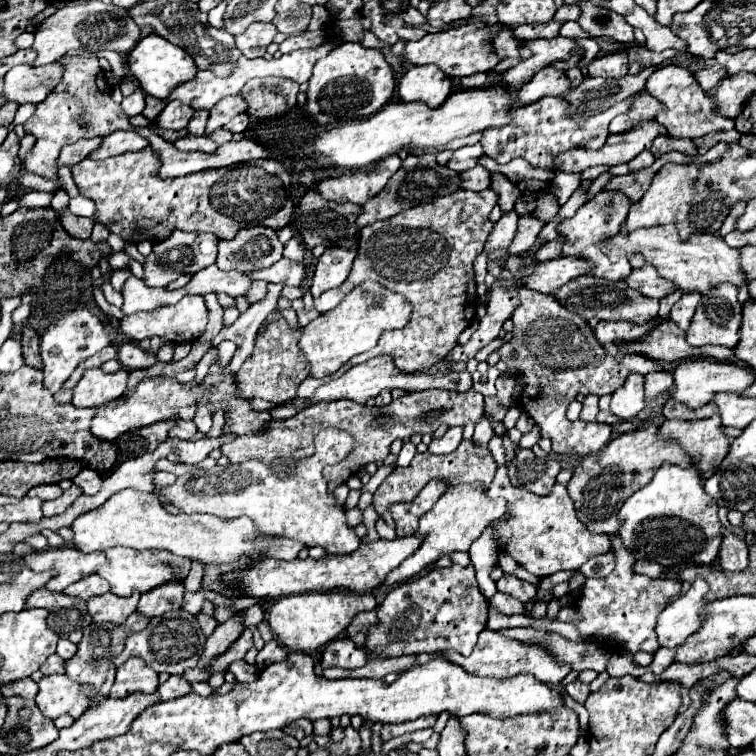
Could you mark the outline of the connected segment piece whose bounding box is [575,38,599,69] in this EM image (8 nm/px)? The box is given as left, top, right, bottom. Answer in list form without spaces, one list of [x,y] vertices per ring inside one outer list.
[[[575,38],[575,41],[585,47],[586,50],[586,60],[582,60],[578,65],[578,68],[581,69],[584,66],[588,66],[593,58],[596,57],[599,51],[599,46],[595,40],[590,38]]]

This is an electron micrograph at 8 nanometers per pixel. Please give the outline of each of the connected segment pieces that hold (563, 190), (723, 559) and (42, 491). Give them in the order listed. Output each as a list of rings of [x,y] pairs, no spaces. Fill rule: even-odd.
[[[556,173],[551,192],[557,198],[559,207],[563,206],[581,183],[581,173]]]
[[[722,528],[722,546],[720,546],[720,556],[718,562],[722,570],[746,570],[748,566],[748,546],[744,540],[738,536],[730,534],[726,528]]]
[[[52,484],[52,486],[36,486],[28,492],[28,496],[38,496],[40,500],[54,500],[62,494],[62,488],[58,484]]]

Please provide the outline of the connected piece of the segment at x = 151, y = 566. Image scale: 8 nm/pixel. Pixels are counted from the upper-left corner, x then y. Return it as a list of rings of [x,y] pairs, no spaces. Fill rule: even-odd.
[[[112,548],[112,550],[106,550],[104,552],[108,562],[98,566],[96,574],[102,576],[104,580],[108,580],[110,584],[110,592],[116,594],[116,596],[128,596],[132,594],[134,590],[138,592],[148,592],[164,582],[170,582],[170,580],[178,580],[172,570],[166,566],[166,564],[172,564],[172,566],[178,566],[182,570],[180,578],[186,578],[188,570],[190,570],[190,560],[188,558],[180,558],[176,554],[168,554],[166,550],[132,550],[132,548]]]

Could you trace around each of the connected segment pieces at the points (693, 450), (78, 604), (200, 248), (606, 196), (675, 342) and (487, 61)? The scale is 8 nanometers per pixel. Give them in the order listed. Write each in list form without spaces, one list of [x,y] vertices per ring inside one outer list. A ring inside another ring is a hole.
[[[720,416],[694,422],[666,420],[658,436],[660,440],[676,442],[694,460],[694,468],[710,472],[724,460],[730,448],[730,440],[720,432],[720,426]]]
[[[44,588],[28,596],[26,608],[46,608],[50,612],[46,618],[50,630],[58,632],[62,638],[68,638],[74,644],[82,640],[82,630],[92,622],[84,600]]]
[[[176,230],[164,242],[156,242],[150,256],[144,262],[144,282],[148,286],[166,286],[168,282],[180,278],[182,274],[196,274],[210,264],[216,264],[216,244],[218,238],[214,234],[200,234],[200,232],[182,232]]]
[[[600,190],[594,198],[590,198],[582,208],[578,208],[578,212],[572,218],[564,218],[558,224],[558,234],[560,238],[564,238],[564,246],[562,246],[562,256],[572,256],[572,258],[588,258],[588,262],[594,264],[594,270],[590,276],[596,278],[606,278],[606,280],[624,280],[628,278],[628,272],[632,272],[632,266],[626,258],[612,262],[604,252],[602,252],[602,244],[608,242],[610,238],[614,238],[620,232],[620,226],[624,224],[628,210],[630,210],[630,200],[626,194],[620,192],[610,192],[610,190]]]
[[[664,320],[658,324],[652,334],[638,342],[630,342],[628,350],[636,354],[650,356],[654,360],[664,360],[664,362],[676,362],[676,360],[688,360],[688,358],[712,358],[712,360],[732,360],[734,350],[724,348],[724,346],[700,346],[692,348],[686,338],[684,330],[676,326],[672,320]]]
[[[472,18],[472,24],[450,28],[450,30],[436,32],[436,34],[426,34],[422,40],[408,42],[404,48],[404,60],[410,66],[434,64],[450,78],[454,76],[462,78],[462,76],[470,76],[476,72],[490,72],[500,62],[500,58],[492,54],[492,38],[498,30],[500,30],[500,24],[488,28],[484,22]]]

